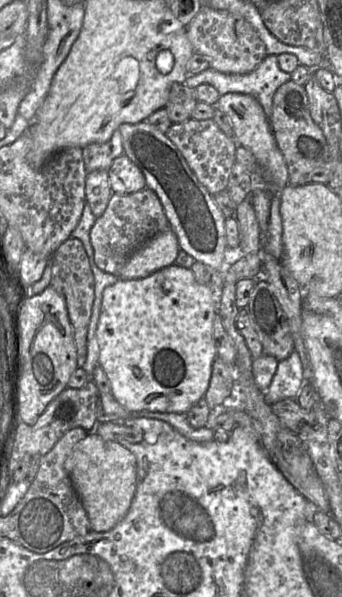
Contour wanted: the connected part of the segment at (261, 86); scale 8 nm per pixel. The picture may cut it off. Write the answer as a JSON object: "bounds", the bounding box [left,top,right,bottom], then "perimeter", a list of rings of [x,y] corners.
{"bounds":[184,50,290,119],"perimeter":[[[266,50],[263,59],[249,72],[226,73],[209,66],[197,74],[188,75],[184,84],[194,88],[200,83],[209,83],[218,92],[249,93],[261,104],[270,119],[273,91],[290,77],[289,73],[278,66],[275,56]]]}

